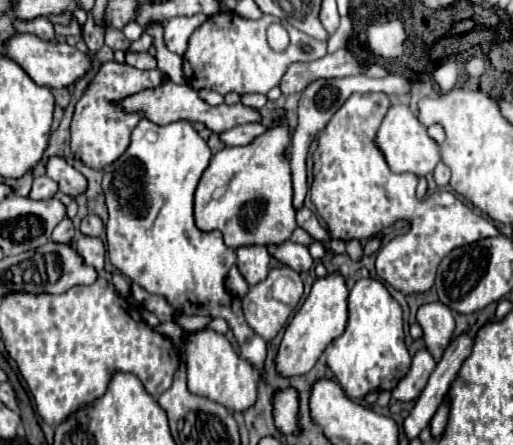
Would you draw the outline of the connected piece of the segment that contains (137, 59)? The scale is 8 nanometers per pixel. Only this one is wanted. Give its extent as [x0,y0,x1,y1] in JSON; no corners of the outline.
[126,52,158,70]

